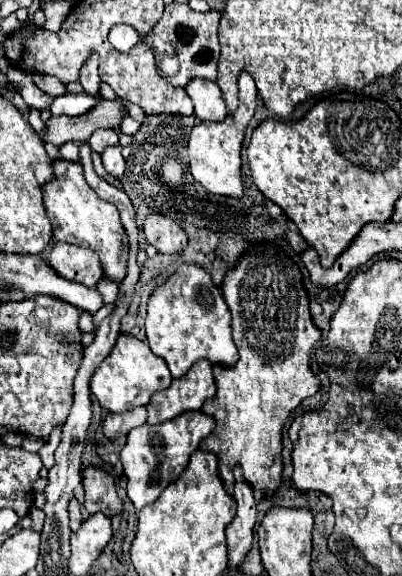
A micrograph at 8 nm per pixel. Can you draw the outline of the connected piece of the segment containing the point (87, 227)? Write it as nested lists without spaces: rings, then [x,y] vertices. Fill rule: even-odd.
[[[55,160],[53,168],[55,168],[55,180],[43,186],[45,210],[53,226],[53,236],[57,240],[97,252],[105,278],[113,282],[123,282],[123,278],[127,276],[129,244],[125,228],[119,218],[119,210],[91,190],[91,186],[83,178],[83,168],[77,162]]]

